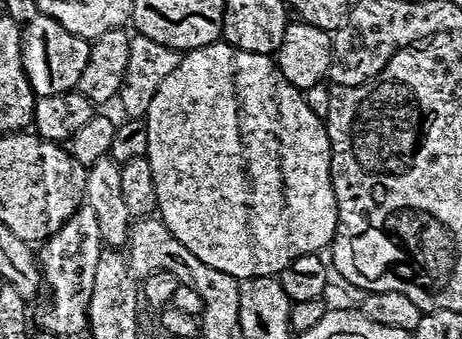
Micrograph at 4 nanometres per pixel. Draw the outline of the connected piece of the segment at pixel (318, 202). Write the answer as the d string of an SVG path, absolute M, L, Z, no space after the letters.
M225 41L187 51L180 65L176 65L171 75L160 84L160 89L156 89L156 97L152 97L152 105L148 105L144 118L148 129L145 156L152 165L152 181L156 181L157 214L162 224L174 234L176 241L180 241L184 249L196 253L204 265L212 265L212 269L220 269L220 273L228 273L239 281L265 275L277 276L292 261L296 261L296 257L313 255L333 243L338 228L338 206L330 176L330 142L326 124L323 119L316 117L316 113L312 113L312 109L308 109L305 94L284 78L271 56L248 53Z

